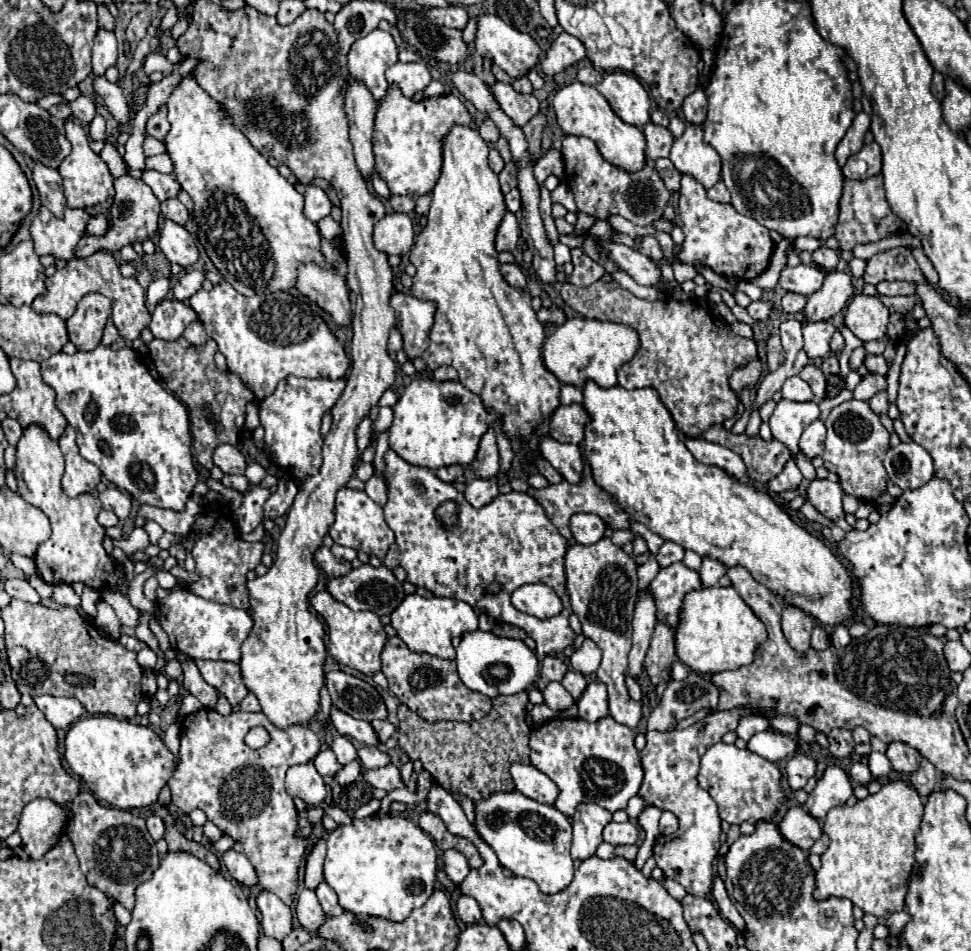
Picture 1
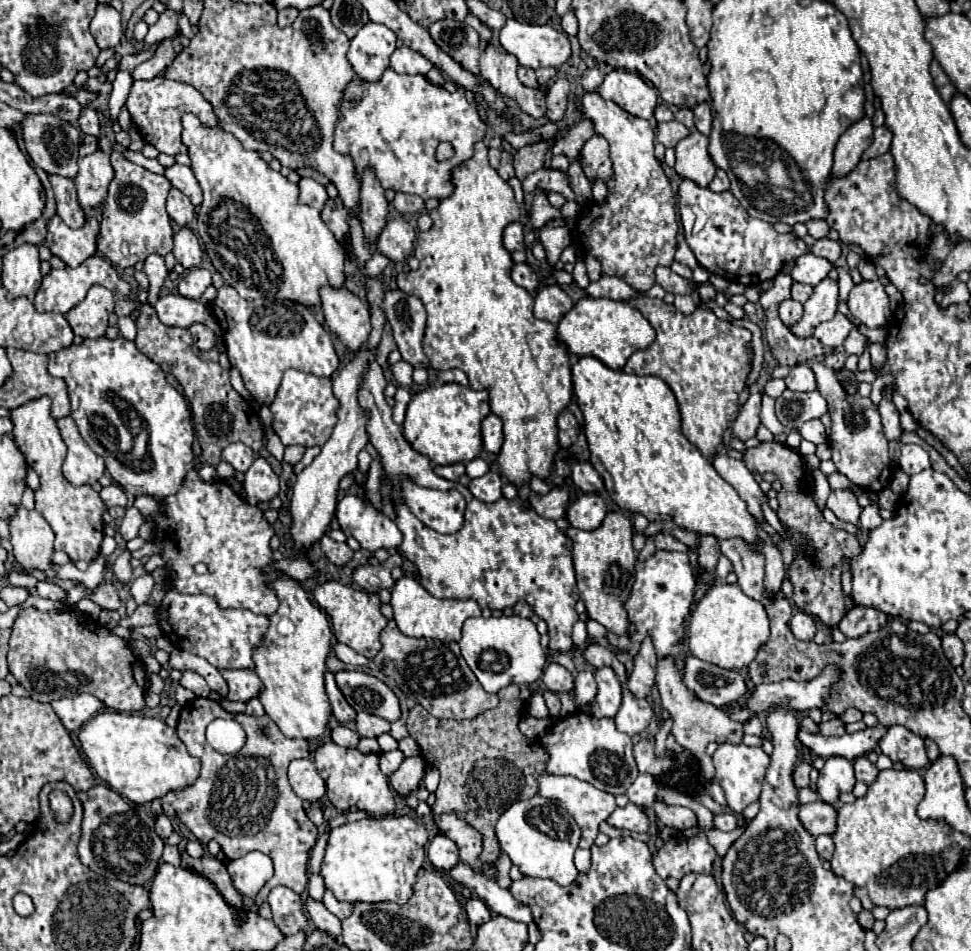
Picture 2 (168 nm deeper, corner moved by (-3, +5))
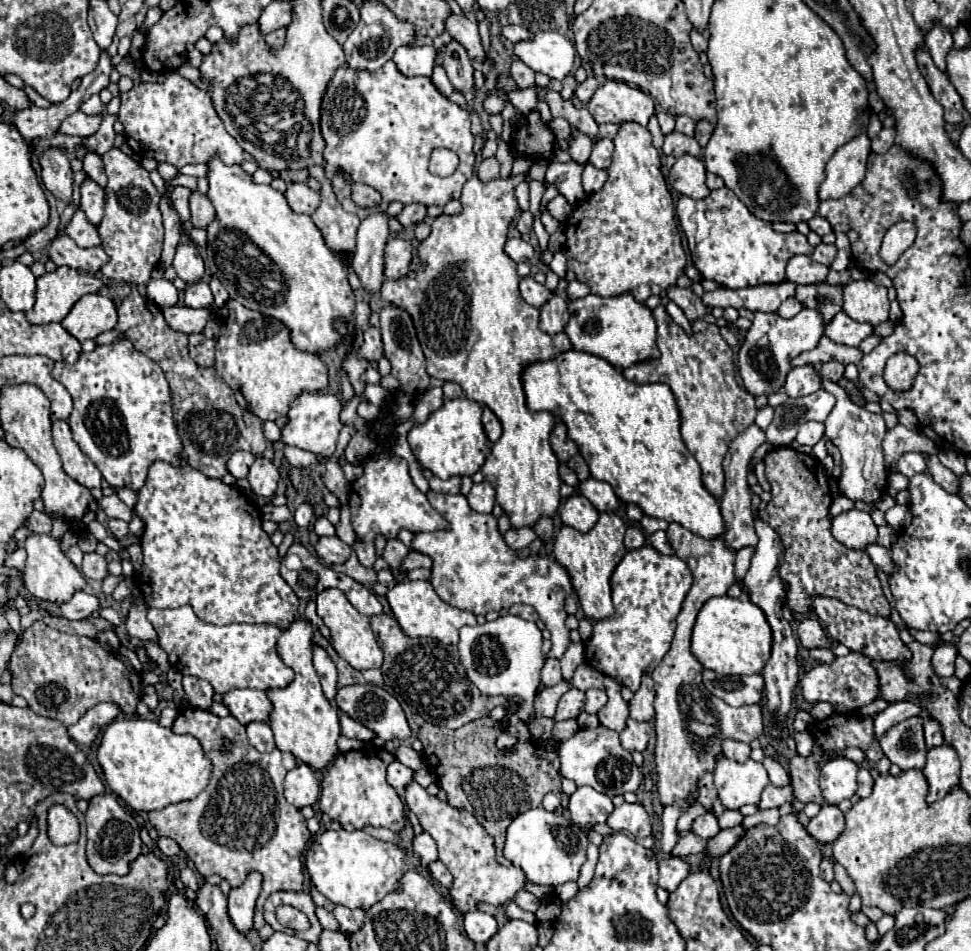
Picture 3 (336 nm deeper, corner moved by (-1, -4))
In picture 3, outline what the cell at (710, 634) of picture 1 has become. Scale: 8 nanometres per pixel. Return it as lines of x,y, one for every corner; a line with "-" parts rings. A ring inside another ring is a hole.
711,597
699,611
693,627
691,651
705,669
721,675
753,675
759,673
771,653
771,629
765,613
751,601
733,597

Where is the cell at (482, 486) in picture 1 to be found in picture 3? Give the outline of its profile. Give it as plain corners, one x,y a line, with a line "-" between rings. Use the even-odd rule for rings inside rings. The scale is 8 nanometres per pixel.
481,481
481,483
473,485
473,489
467,495
467,501
469,501
471,509
477,513
491,513
493,505
495,505
495,489
491,487
491,483

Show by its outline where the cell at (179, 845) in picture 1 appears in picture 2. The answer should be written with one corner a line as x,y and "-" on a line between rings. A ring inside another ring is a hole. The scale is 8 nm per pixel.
185,850
181,852
181,864
187,866
187,868
193,868
195,872
199,872
201,876
209,878
217,890
221,892
221,896
227,900
227,904
235,906
235,908
241,908
243,902
241,902
241,894
237,892
237,888
233,886
233,880
227,872
227,866
223,862
219,862
217,858
191,858

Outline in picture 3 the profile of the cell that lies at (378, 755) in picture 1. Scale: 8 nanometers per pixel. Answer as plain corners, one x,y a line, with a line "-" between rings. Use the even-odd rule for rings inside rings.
393,761
393,763
389,765
389,769
387,769
387,781
389,781
389,785
395,787
395,791
397,791
399,795
403,795
405,787
413,781
413,775
415,775
415,773
413,773
409,767
405,767
403,763
399,763
399,761

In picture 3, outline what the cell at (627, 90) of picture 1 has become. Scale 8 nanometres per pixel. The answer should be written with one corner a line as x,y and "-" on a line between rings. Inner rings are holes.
607,81
599,87
587,103
587,109
599,125
635,121
647,127
649,117
655,113
653,99
647,93
621,81

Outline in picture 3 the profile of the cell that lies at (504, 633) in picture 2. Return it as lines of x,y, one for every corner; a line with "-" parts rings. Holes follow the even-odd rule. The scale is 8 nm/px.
501,615
495,621
487,621
483,625
475,627
463,627
461,639
459,639
459,657
465,665
469,681
483,693
483,695
503,695
503,697
521,697
523,703
519,706
517,716
522,721
528,721
535,717
534,699
539,689
539,671
545,663
545,657
541,653
541,631
533,621
525,621
521,617
513,615

